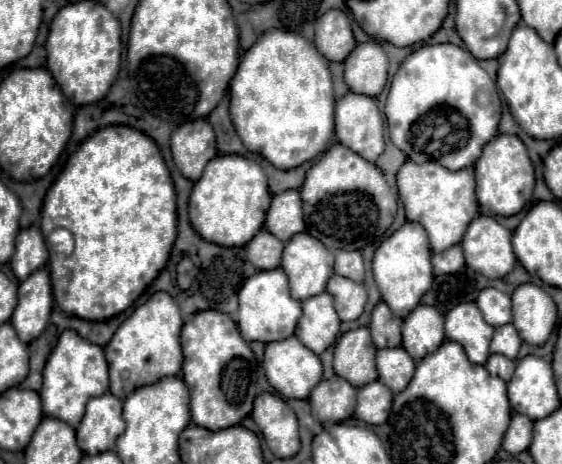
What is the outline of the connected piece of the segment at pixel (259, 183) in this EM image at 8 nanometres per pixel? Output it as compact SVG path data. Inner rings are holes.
M218 155L194 183L188 203L190 223L206 241L226 247L242 247L262 229L270 199L266 173L256 161L242 155Z

